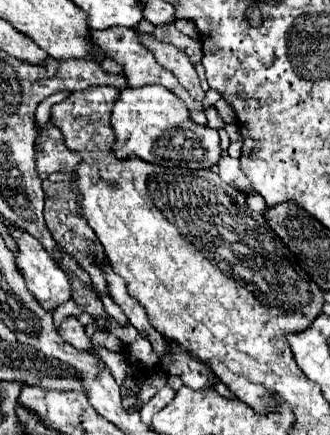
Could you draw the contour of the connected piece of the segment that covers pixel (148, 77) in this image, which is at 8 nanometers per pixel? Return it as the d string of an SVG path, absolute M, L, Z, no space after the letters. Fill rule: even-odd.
M116 26L116 28L110 28L110 30L92 32L92 34L90 34L90 42L94 42L106 58L110 58L110 60L114 60L116 64L122 66L122 74L124 74L126 80L128 80L128 84L126 84L128 88L140 88L140 86L146 86L146 84L160 84L160 86L168 88L172 94L176 94L180 100L184 100L184 102L190 106L190 110L194 110L194 112L190 112L190 118L192 118L194 122L206 126L204 108L202 108L194 98L190 98L190 94L178 84L178 80L174 78L174 74L172 74L170 70L162 68L162 66L156 62L156 58L154 58L148 50L144 50L144 48L140 46L138 36L136 36L136 32L134 32L132 28Z

